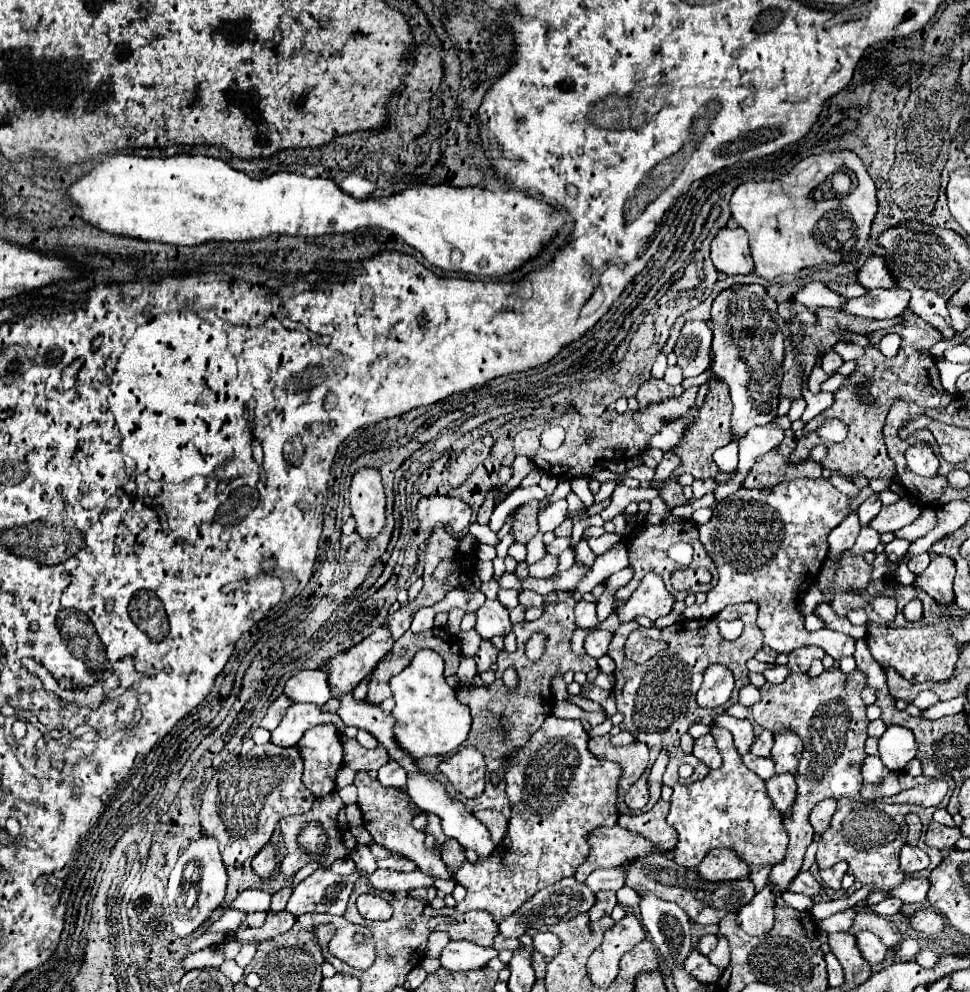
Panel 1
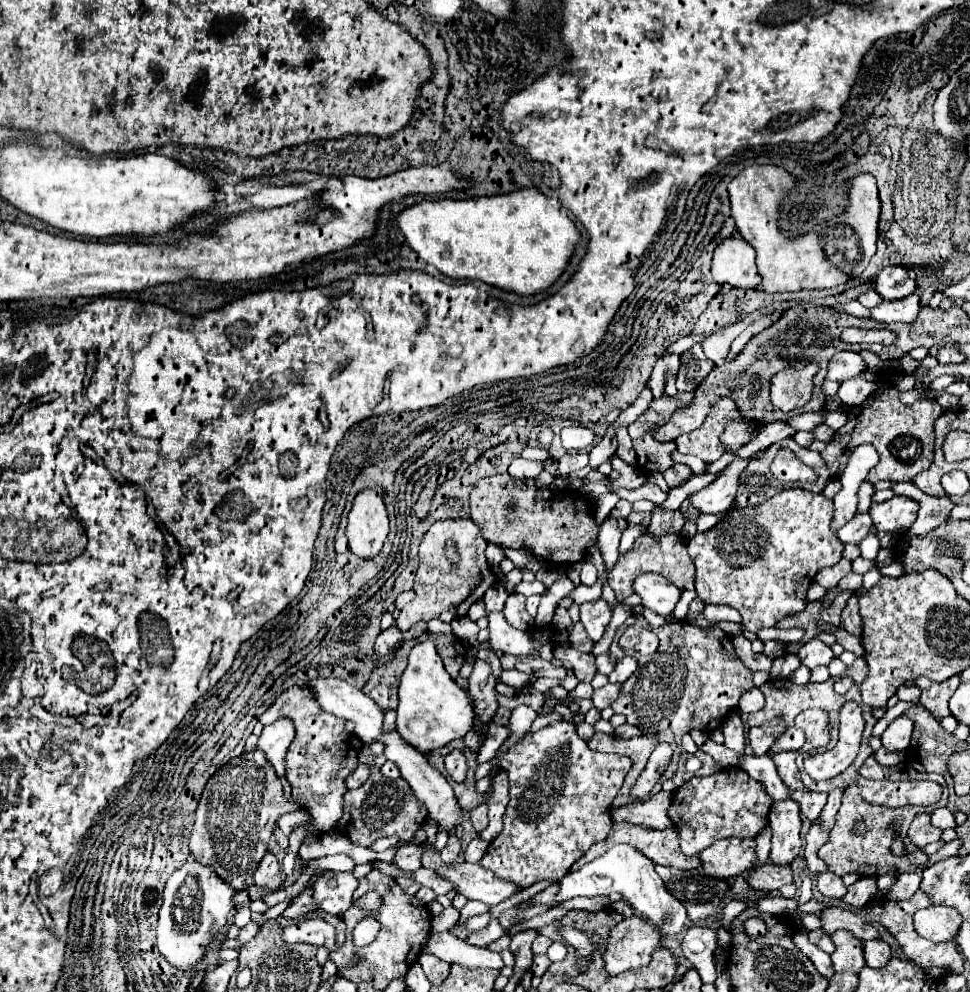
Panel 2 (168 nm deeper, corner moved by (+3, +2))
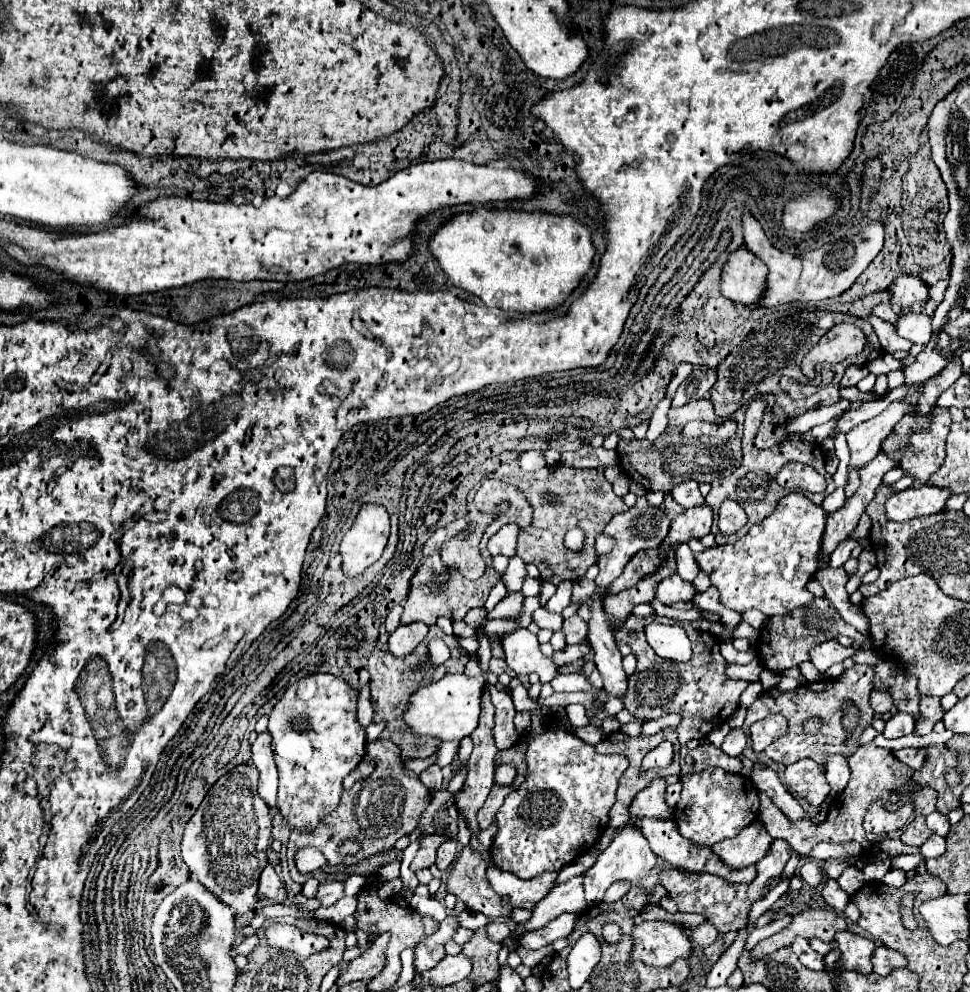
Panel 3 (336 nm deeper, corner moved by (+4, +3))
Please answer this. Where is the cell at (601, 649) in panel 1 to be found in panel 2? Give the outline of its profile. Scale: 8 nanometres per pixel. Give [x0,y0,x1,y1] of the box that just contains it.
[570,622,594,652]

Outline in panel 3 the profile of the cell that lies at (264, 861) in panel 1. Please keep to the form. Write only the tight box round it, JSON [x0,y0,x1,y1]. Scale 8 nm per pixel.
[259,863,285,903]

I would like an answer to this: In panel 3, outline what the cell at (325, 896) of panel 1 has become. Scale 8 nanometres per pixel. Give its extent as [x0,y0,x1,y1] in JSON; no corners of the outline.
[343,875,365,895]

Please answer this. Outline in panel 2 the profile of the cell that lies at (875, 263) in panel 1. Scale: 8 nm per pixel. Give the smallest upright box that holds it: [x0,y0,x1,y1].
[874,266,918,300]

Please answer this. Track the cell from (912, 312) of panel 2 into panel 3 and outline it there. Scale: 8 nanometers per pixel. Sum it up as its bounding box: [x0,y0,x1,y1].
[897,313,932,343]

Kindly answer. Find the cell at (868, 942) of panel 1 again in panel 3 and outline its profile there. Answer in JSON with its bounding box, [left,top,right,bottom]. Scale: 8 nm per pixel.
[871,945,907,975]

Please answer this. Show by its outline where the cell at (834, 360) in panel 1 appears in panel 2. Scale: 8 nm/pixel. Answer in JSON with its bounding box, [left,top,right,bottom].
[828,352,866,382]

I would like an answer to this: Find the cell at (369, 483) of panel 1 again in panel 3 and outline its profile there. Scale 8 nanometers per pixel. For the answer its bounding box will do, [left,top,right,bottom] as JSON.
[341,503,389,575]

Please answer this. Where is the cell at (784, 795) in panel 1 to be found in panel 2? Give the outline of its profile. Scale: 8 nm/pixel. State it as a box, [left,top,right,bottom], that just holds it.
[770,800,800,864]

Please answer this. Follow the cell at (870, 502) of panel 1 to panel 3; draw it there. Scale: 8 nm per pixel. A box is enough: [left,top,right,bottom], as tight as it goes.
[831,537,859,567]

